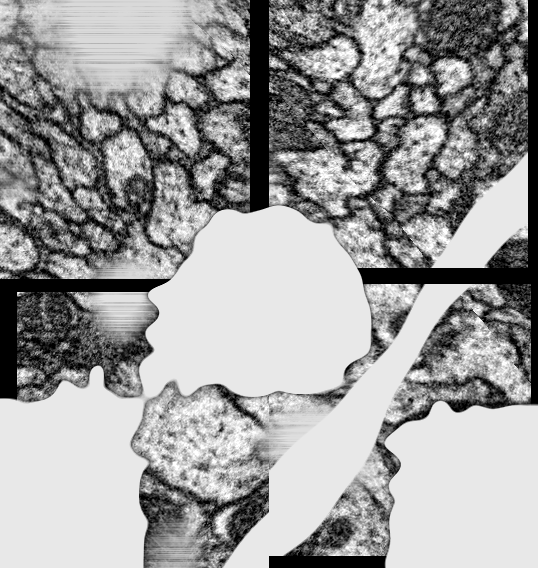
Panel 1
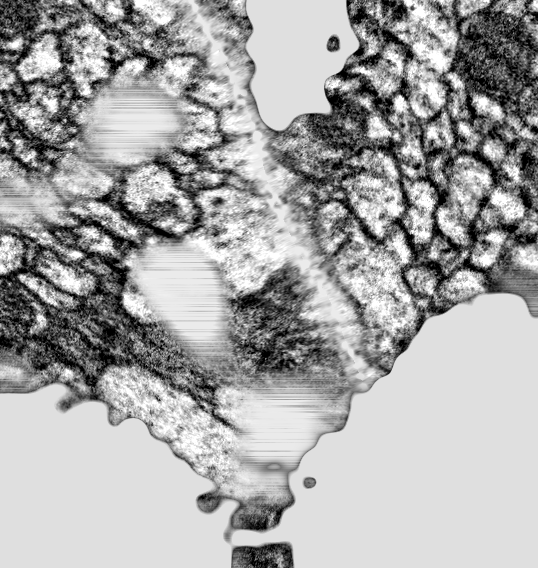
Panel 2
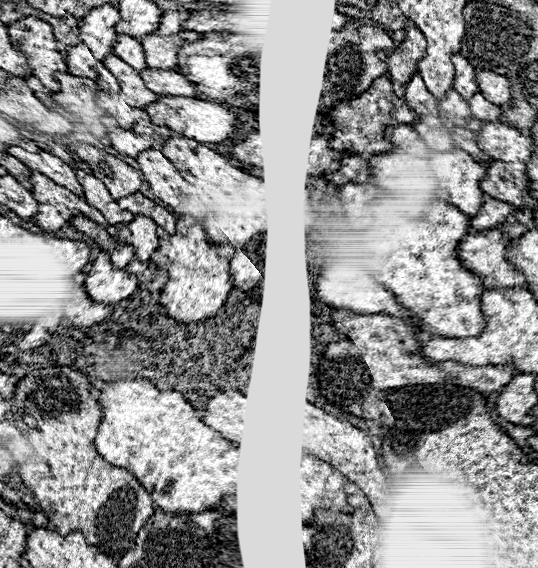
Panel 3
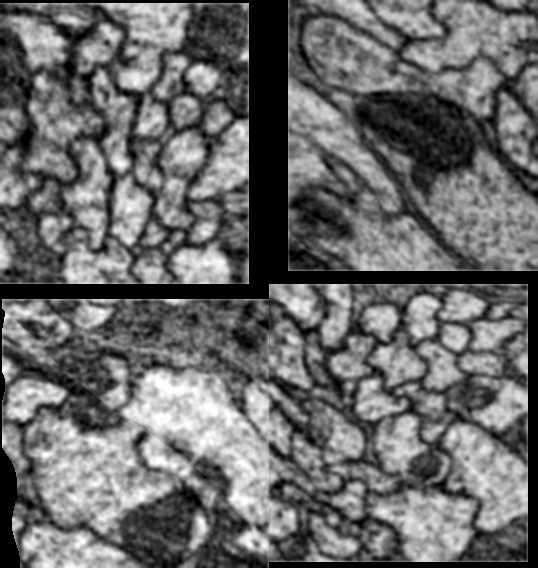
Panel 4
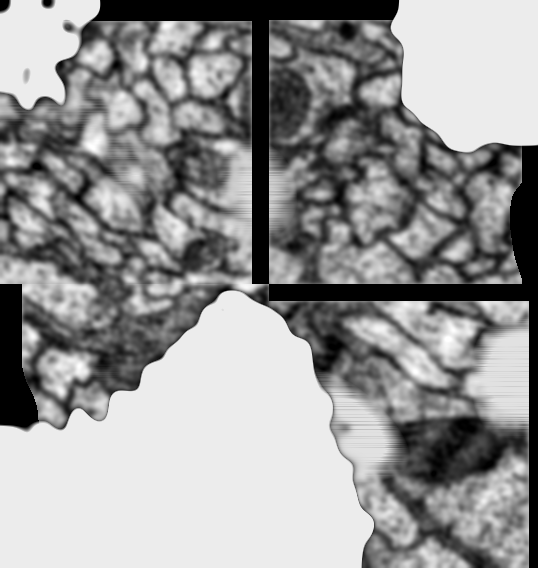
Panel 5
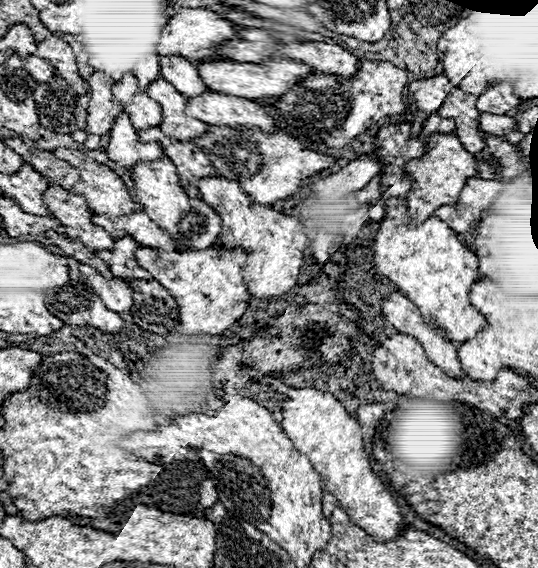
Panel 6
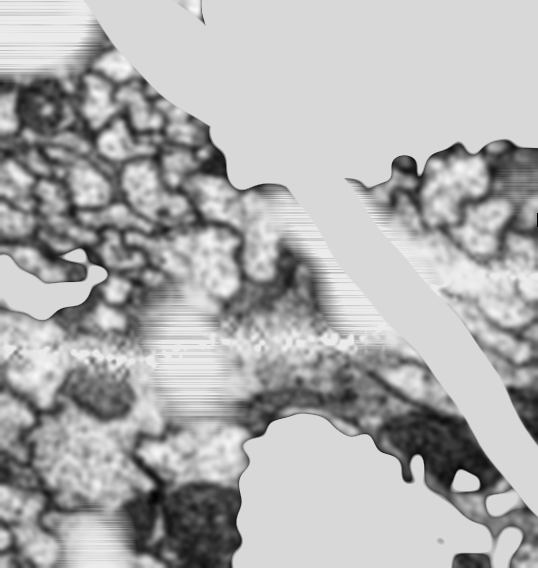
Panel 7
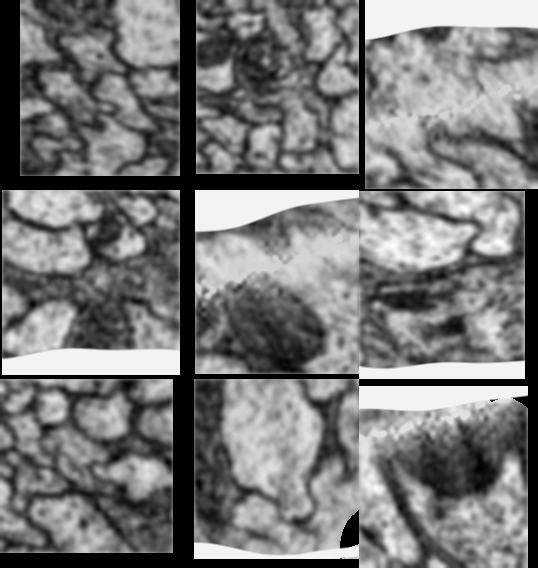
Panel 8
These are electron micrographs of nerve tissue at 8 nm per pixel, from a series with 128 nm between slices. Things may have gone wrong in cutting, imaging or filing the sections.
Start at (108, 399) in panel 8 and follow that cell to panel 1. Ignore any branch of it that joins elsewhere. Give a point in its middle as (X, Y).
(192, 58)

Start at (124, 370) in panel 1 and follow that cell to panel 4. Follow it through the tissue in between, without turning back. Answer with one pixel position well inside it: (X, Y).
(224, 468)

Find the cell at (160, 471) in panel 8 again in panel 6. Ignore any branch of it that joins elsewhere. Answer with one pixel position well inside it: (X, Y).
(268, 167)

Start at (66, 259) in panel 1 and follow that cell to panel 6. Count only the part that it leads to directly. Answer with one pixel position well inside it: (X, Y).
(116, 297)

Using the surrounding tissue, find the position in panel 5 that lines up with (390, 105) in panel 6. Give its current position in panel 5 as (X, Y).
(349, 96)

